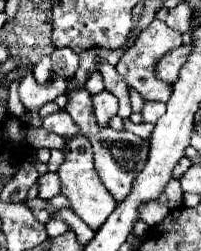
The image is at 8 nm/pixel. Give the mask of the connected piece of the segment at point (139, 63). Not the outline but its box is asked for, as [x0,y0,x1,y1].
[116,19,182,101]

